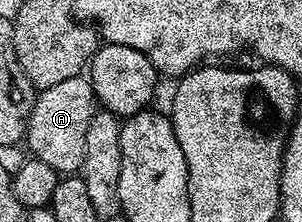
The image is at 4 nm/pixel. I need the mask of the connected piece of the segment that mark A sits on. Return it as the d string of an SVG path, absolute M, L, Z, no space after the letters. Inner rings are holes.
M86 77L61 80L61 84L39 90L27 121L25 146L30 157L49 164L60 176L78 175L85 164L85 135L96 109L95 93Z

